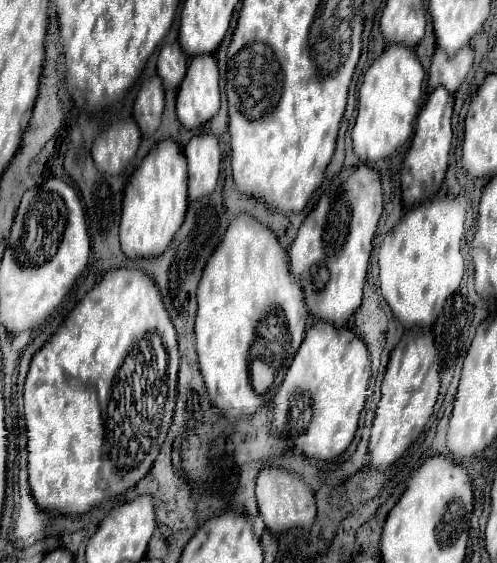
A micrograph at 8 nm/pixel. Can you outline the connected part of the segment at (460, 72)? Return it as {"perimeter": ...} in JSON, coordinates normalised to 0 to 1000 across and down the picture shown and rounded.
{"perimeter":[[[944,80],[924,87],[915,98],[899,98],[887,83],[879,83],[863,119],[863,158],[891,151],[903,165],[915,165],[915,158],[940,137],[948,115],[952,115],[952,87]]]}

